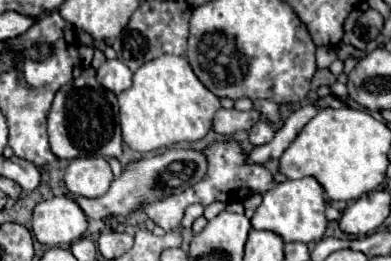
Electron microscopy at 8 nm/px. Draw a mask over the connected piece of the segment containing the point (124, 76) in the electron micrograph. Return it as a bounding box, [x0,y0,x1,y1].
[96,60,132,94]

